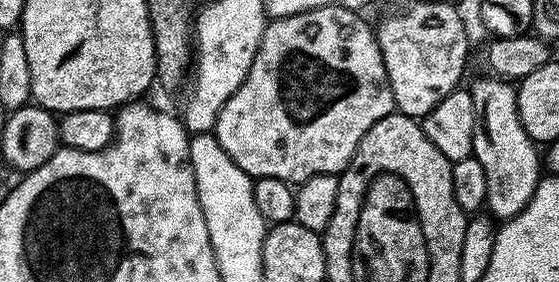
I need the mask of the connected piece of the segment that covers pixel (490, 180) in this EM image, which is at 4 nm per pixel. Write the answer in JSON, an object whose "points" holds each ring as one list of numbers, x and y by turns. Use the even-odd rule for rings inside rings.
{"points":[[483,74,480,80,469,85,469,91,475,103,475,133,471,150,477,162,485,166,485,208,496,221,506,222,529,206,541,179,541,152,536,141,529,138,519,117,519,98,514,83]]}

